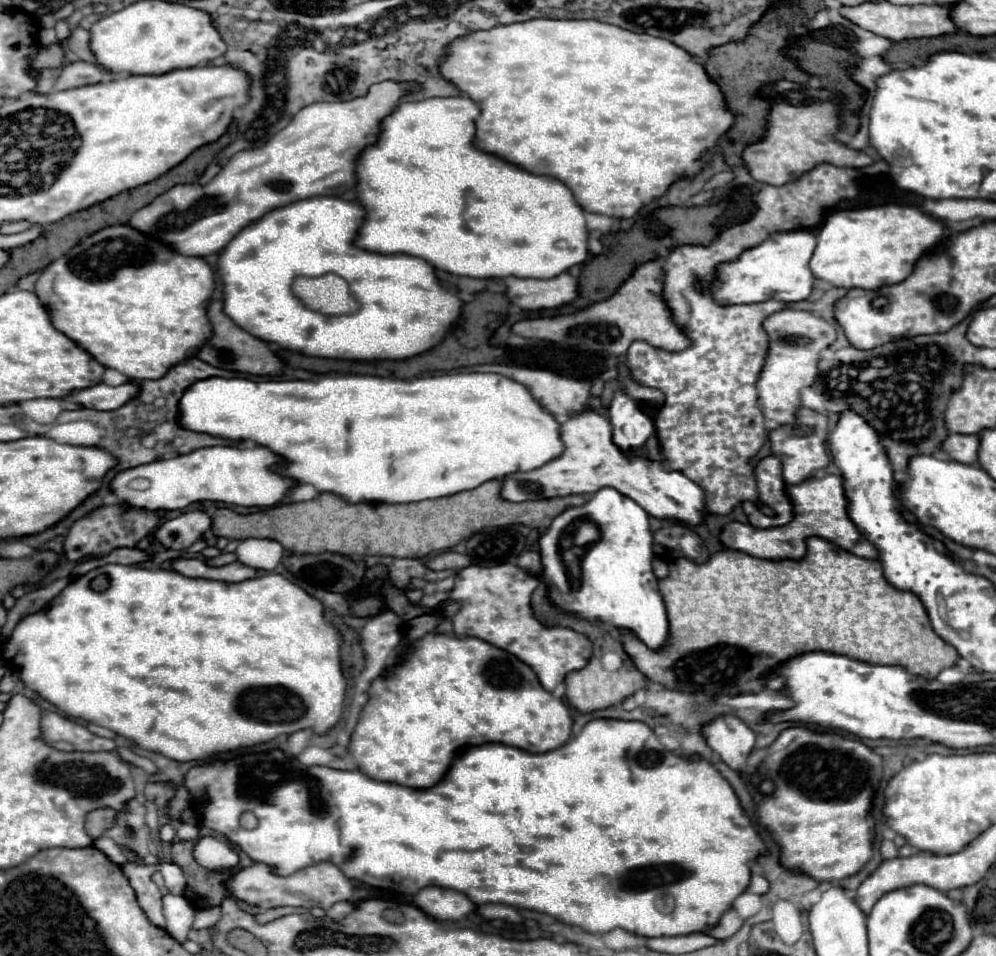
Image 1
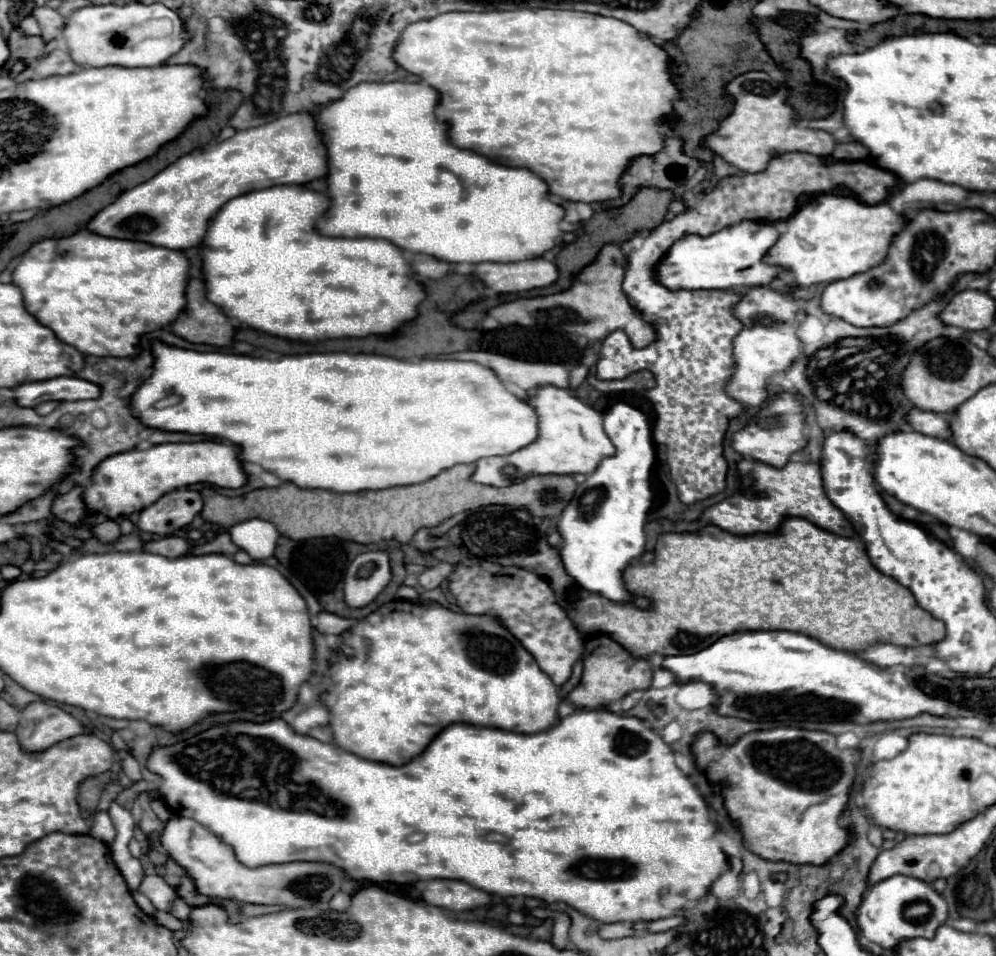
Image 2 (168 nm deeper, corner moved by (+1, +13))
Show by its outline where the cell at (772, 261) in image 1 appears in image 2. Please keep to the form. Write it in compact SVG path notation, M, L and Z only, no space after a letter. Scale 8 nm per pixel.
M742 221L730 229L720 229L710 237L686 235L662 255L654 265L654 277L666 289L742 289L770 283L784 269L772 267L764 261L766 251L778 241L780 233L772 223Z

